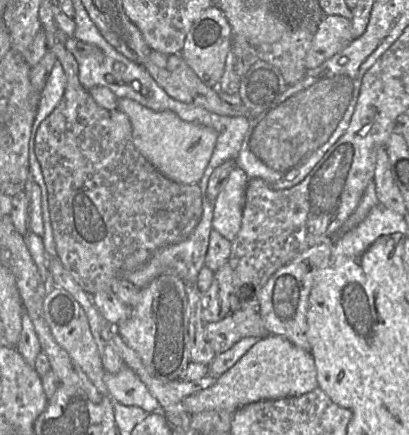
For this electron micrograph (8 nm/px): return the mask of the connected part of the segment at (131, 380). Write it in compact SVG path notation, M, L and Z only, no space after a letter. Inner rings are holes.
M126 366L117 373L105 372L104 383L109 396L122 405L137 406L149 414L160 410L157 399L136 373Z

